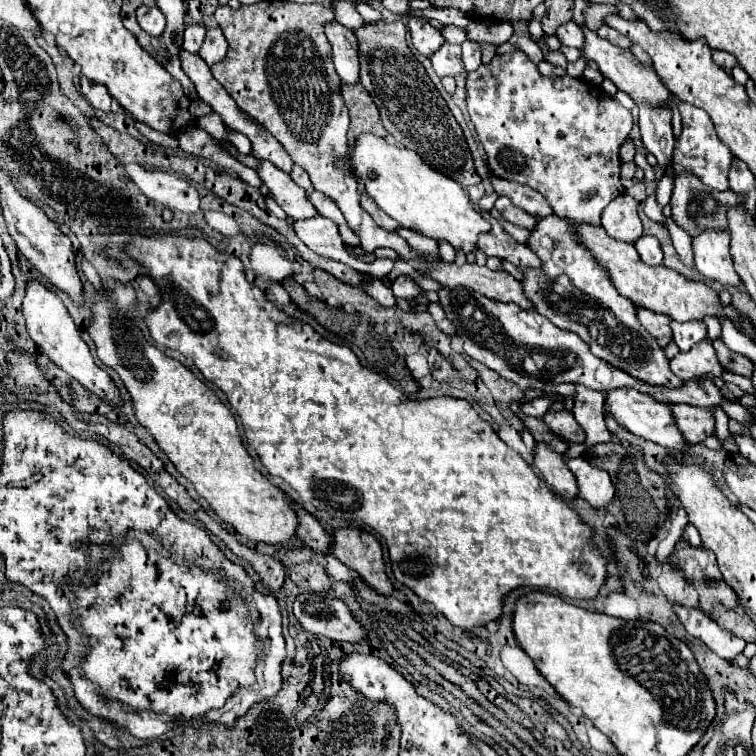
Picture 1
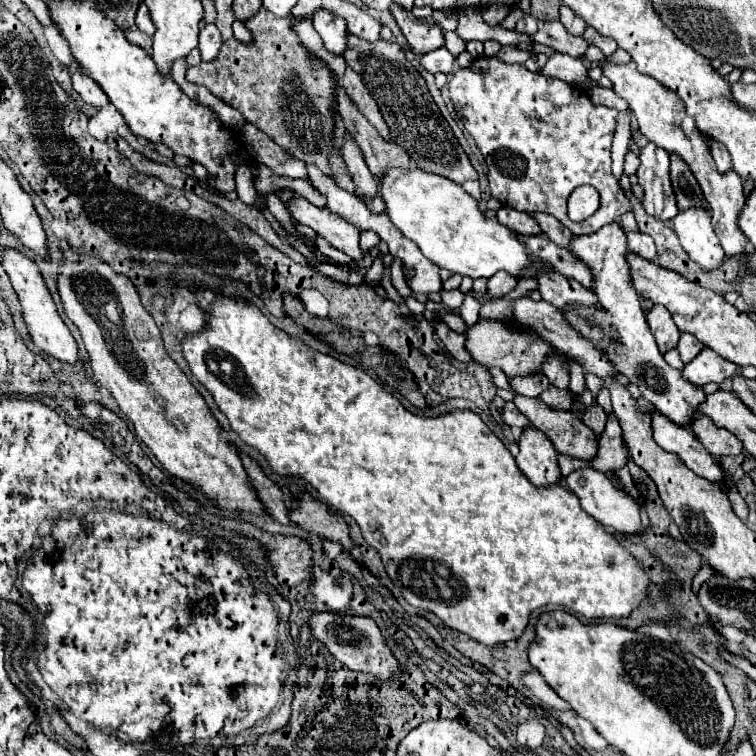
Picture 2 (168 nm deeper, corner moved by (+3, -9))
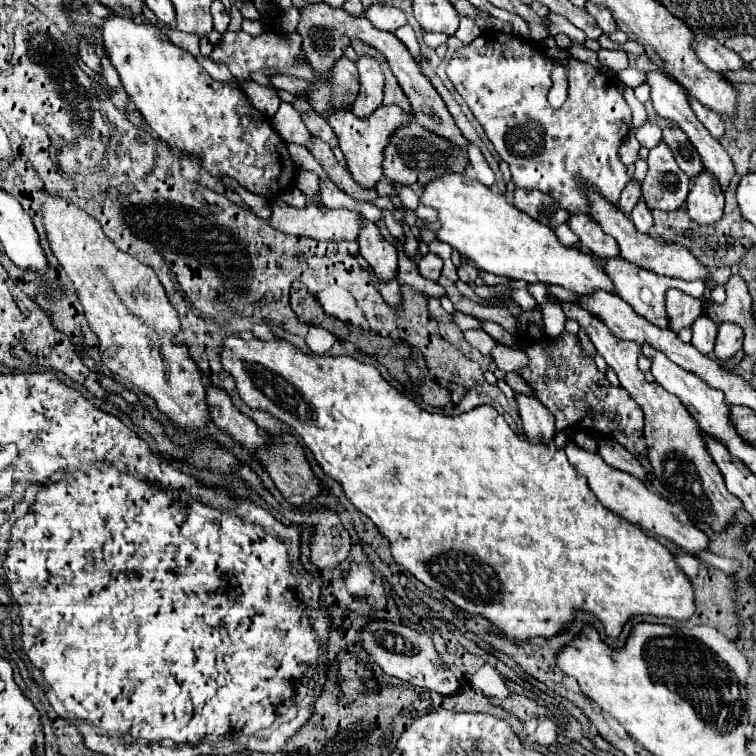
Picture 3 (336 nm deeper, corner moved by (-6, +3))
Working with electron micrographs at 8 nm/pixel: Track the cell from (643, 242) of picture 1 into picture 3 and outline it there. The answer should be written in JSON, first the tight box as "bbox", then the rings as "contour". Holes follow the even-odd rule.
{"bbox":[630,200,654,232],"contour":[[[640,200],[640,202],[636,204],[636,208],[632,210],[630,220],[634,222],[634,226],[636,226],[640,232],[648,232],[648,230],[654,226],[654,218],[652,218],[648,206],[646,206],[642,200]]]}

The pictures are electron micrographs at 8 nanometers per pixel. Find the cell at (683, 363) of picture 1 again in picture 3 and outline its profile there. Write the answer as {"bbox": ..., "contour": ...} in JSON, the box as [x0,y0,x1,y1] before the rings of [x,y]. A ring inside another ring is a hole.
{"bbox":[714,322,744,362],"contour":[[[722,322],[718,326],[718,338],[714,344],[714,358],[724,362],[724,360],[736,356],[742,350],[742,340],[744,340],[744,332],[738,324]]]}

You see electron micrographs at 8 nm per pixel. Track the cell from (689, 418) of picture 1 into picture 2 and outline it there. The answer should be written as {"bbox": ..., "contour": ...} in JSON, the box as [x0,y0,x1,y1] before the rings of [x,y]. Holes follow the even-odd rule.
{"bbox":[691,416,743,456],"contour":[[[707,416],[693,418],[691,430],[697,436],[697,440],[705,446],[705,450],[711,452],[713,456],[727,456],[727,454],[737,456],[743,452],[743,444],[739,442],[739,438],[733,432],[727,432],[725,428],[717,428],[713,420]]]}

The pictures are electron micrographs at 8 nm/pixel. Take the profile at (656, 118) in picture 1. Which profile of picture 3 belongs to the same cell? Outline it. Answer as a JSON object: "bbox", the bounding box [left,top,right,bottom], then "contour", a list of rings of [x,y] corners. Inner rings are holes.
{"bbox":[642,142,690,210],"contour":[[[666,142],[654,146],[648,154],[648,174],[642,184],[642,196],[650,210],[678,210],[688,198],[690,178],[678,168]]]}

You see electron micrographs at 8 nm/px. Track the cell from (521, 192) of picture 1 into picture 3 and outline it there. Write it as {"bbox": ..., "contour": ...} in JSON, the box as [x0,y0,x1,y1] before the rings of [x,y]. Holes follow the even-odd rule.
{"bbox":[568,214,618,258],"contour":[[[574,214],[568,218],[568,226],[580,238],[580,244],[584,250],[590,250],[602,258],[612,258],[618,254],[616,240],[612,240],[612,236],[608,236],[600,228],[600,224],[596,220],[592,220],[590,216]]]}

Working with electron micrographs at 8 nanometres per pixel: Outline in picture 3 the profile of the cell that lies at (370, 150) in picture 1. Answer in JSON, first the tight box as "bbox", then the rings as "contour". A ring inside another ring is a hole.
{"bbox":[420,172,612,294],"contour":[[[454,172],[434,178],[422,186],[420,204],[438,212],[440,230],[436,232],[436,240],[450,244],[460,256],[470,258],[480,270],[514,280],[558,284],[578,294],[590,294],[594,290],[612,292],[612,282],[588,254],[574,246],[562,246],[552,228],[532,220],[504,194],[492,192],[492,188],[478,180]]]}

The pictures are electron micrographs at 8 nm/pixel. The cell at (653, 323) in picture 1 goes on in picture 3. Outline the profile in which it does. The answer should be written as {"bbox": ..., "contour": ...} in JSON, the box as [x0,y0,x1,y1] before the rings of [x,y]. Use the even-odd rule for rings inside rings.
{"bbox":[666,290,702,334],"contour":[[[668,290],[666,314],[668,314],[668,328],[678,334],[682,328],[688,328],[692,320],[696,320],[702,314],[702,304],[698,298],[688,296],[686,292]]]}

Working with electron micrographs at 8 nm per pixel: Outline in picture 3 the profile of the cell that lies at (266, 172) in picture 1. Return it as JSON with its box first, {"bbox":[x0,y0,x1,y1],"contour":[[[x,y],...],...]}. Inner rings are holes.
{"bbox":[358,218,398,280],"contour":[[[360,218],[360,234],[358,234],[360,254],[374,268],[380,280],[392,280],[398,268],[398,254],[392,244],[388,244],[374,222]]]}

